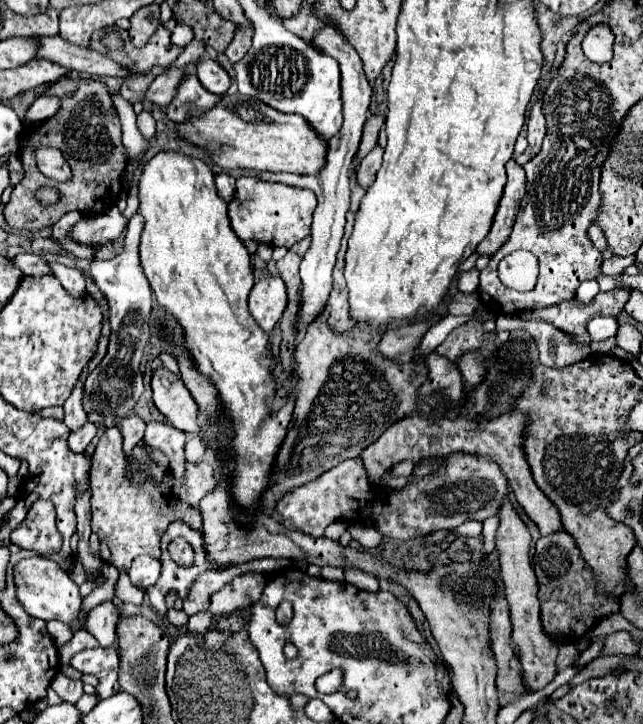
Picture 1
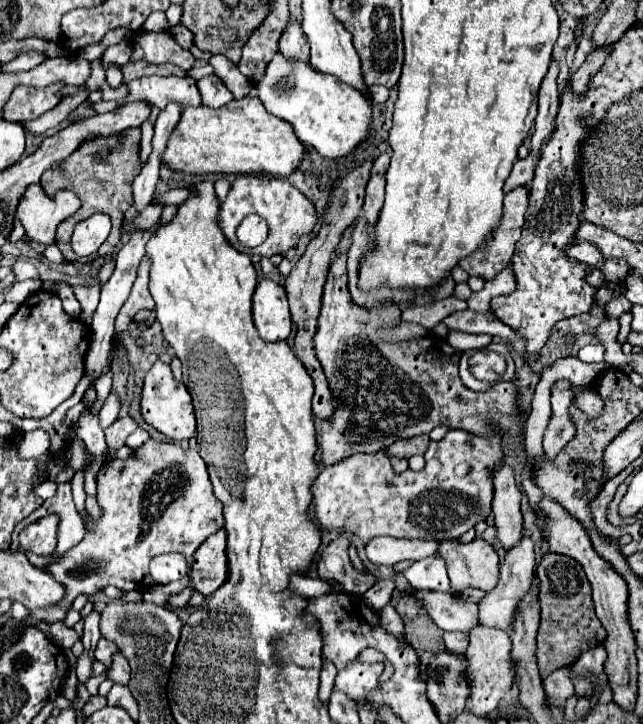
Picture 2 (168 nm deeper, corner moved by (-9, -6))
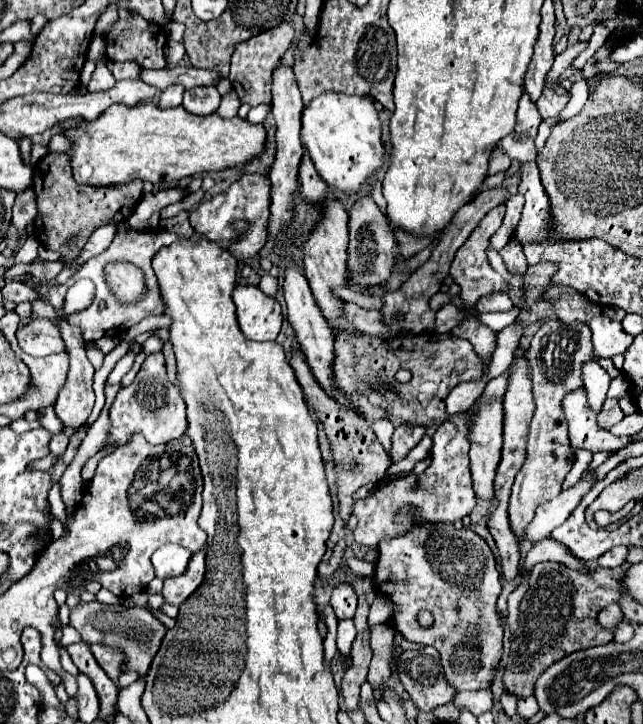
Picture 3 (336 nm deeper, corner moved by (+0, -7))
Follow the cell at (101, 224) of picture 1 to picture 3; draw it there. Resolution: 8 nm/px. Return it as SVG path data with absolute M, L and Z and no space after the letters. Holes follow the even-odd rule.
M180 187L158 191L158 193L146 193L140 199L140 203L134 209L134 213L130 215L130 219L128 219L130 227L136 229L136 231L150 231L152 227L158 227L158 223L160 223L160 209L182 201L188 195L190 195L190 191L188 189L180 189Z

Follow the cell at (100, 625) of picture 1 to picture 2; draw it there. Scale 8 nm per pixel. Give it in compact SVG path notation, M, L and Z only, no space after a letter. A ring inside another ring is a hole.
M121 652L113 654L113 662L107 668L107 678L117 682L117 684L127 684L129 682L129 662L121 656Z

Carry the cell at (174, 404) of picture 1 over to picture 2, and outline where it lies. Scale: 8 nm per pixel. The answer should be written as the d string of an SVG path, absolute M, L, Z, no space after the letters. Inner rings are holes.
M157 360L145 376L143 398L141 398L141 414L151 426L155 426L159 432L163 432L169 440L189 440L197 432L191 394L185 388L185 384L181 384L181 382L175 384L171 368L167 364L163 364L161 360Z

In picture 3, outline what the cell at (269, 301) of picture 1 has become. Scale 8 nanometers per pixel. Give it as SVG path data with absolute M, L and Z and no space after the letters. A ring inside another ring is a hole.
M238 285L234 305L240 331L252 341L274 341L282 327L282 309L276 299L264 295L256 285Z

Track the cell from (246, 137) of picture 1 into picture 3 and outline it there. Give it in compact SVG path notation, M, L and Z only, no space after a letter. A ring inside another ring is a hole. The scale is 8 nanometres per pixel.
M152 101L138 103L134 107L126 105L112 105L108 107L98 119L94 121L80 121L78 125L62 131L70 139L70 149L66 151L74 179L80 185L92 185L92 187L114 187L124 185L134 179L150 181L150 183L170 183L180 181L184 177L196 175L196 173L210 173L220 171L226 167L240 167L258 153L264 151L266 143L266 131L264 125L252 125L246 123L246 119L222 119L220 115L206 115L196 117L184 111L184 107L174 109L160 109Z

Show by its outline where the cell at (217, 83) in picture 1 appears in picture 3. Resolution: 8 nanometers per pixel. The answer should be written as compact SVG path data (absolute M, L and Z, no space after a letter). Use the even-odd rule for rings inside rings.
M194 87L194 89L186 91L182 107L186 111L190 111L192 115L212 115L212 113L216 113L220 99L222 97L216 91L216 87L202 87L202 89Z

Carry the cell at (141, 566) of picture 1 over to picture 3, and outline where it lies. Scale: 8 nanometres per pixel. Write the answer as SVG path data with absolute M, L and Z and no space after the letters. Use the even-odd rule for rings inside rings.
M164 545L160 547L154 555L152 555L152 565L156 569L156 577L160 579L168 579L168 577L176 577L182 575L186 571L186 565L192 557L192 551L182 547L182 545Z

